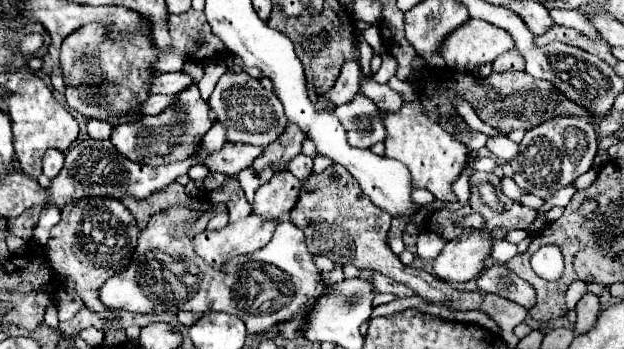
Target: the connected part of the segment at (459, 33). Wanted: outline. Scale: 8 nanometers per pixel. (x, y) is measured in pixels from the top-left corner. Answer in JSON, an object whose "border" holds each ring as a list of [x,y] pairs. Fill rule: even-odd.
{"border":[[[470,18],[464,28],[456,28],[456,32],[444,40],[444,60],[458,72],[472,72],[476,66],[492,62],[512,48],[514,40],[506,30]]]}

